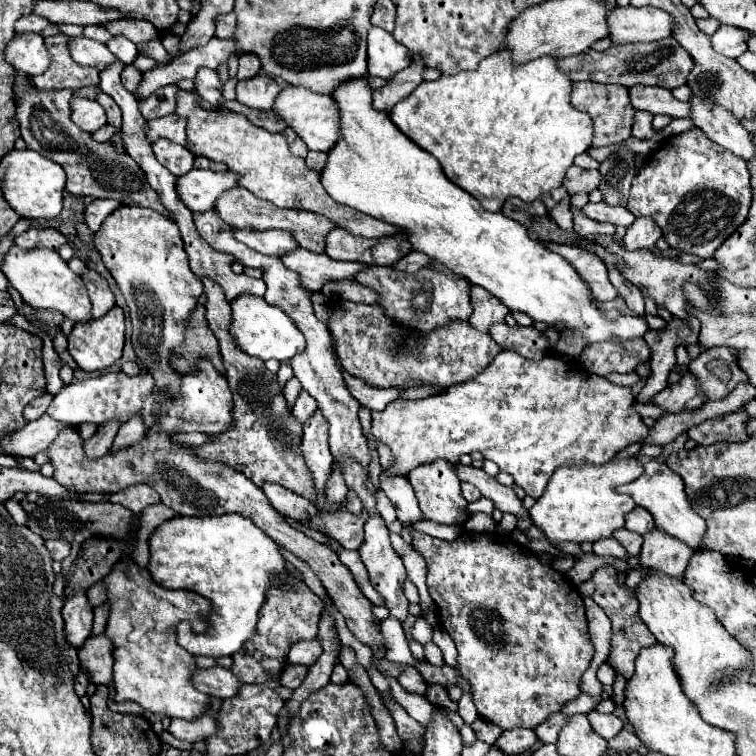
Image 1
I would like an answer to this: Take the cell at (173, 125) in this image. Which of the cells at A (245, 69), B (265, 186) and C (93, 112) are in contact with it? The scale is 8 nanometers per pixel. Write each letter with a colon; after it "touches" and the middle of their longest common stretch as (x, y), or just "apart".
A: apart
B: touches (185, 126)
C: apart

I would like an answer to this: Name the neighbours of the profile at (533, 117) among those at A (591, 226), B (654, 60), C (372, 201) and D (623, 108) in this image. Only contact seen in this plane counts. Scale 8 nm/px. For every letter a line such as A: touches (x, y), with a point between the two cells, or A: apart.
A: apart
B: touches (561, 71)
C: touches (441, 166)
D: touches (581, 112)

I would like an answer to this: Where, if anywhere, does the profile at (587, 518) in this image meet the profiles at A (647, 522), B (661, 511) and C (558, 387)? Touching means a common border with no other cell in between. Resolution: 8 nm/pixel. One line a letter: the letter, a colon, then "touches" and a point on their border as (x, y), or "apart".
A: touches (627, 513)
B: touches (630, 482)
C: touches (571, 467)

